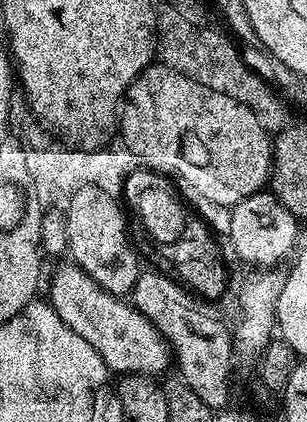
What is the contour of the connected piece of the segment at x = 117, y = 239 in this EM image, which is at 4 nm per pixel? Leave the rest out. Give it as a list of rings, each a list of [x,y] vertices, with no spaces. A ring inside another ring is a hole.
[[[80,184],[77,189],[65,206],[70,260],[105,291],[116,295],[130,294],[139,279],[141,266],[127,238],[127,221],[119,201],[106,188],[94,184]]]

